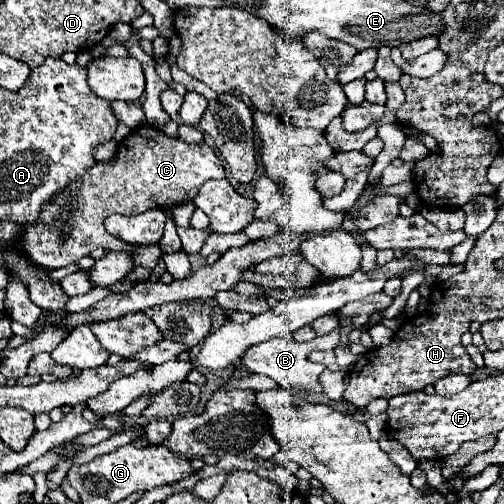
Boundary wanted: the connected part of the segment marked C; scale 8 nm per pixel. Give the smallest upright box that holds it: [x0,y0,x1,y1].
[21,126,225,268]

